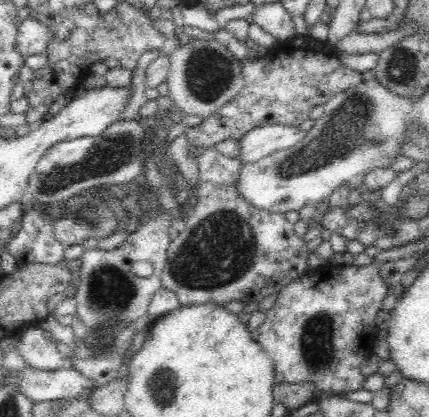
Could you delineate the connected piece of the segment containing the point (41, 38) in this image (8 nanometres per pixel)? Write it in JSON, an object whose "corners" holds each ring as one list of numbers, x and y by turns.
{"corners":[[29,16,19,24,16,46,23,57,45,53,51,40,51,30,37,18]]}

